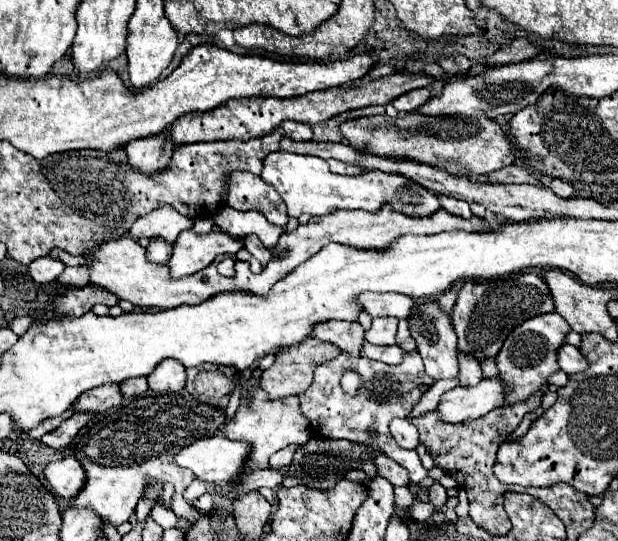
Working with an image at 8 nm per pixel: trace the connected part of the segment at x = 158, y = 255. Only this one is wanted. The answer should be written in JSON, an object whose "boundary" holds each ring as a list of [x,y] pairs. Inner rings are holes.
{"boundary":[[[152,238],[146,248],[146,258],[154,264],[166,264],[170,260],[170,254],[172,254],[172,246],[162,238]]]}

